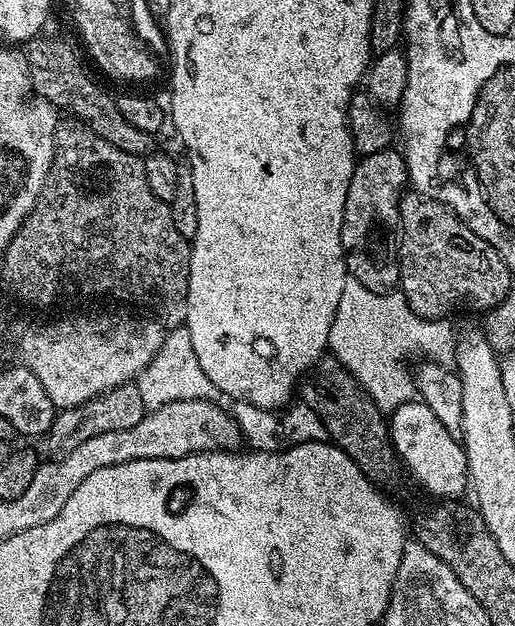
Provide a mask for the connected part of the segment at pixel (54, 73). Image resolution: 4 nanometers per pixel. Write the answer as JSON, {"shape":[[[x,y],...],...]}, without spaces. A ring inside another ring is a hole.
{"shape":[[[40,35],[26,42],[25,60],[31,68],[31,82],[37,92],[45,100],[50,101],[56,107],[64,105],[76,113],[76,118],[82,119],[100,137],[105,139],[113,147],[117,147],[126,153],[143,155],[148,152],[148,134],[140,133],[123,118],[119,110],[118,100],[110,97],[97,82],[91,78],[89,70],[83,66],[85,57],[78,48],[74,49],[67,41],[59,37],[47,37]]]}

